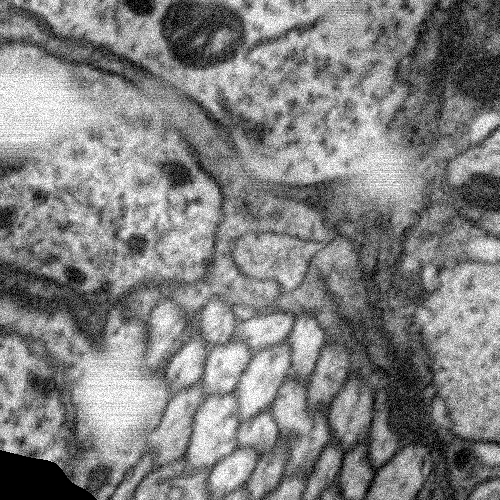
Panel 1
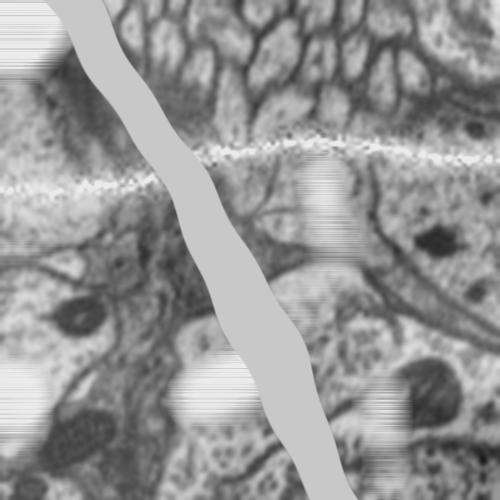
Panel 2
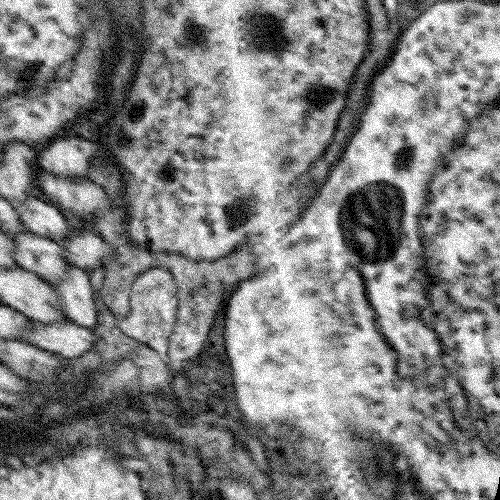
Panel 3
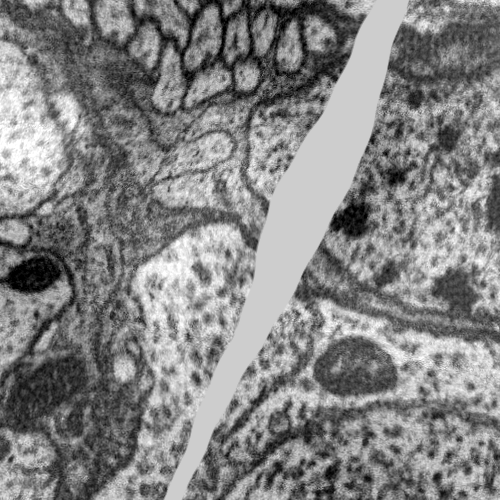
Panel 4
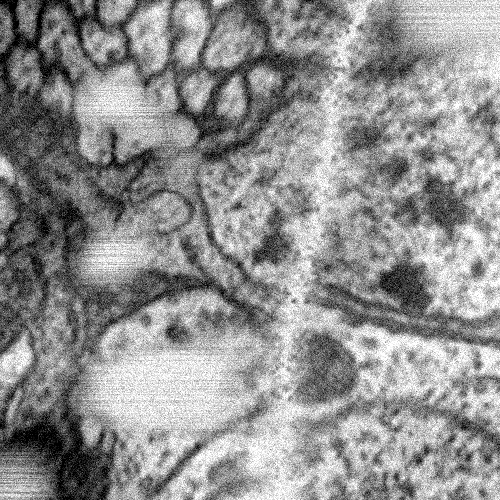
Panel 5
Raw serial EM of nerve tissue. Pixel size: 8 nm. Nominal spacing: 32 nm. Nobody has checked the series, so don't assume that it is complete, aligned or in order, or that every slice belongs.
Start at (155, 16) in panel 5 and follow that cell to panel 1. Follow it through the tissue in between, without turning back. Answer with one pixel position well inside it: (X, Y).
(216, 424)

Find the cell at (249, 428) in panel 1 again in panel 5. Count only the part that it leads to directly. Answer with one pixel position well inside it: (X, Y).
(100, 44)

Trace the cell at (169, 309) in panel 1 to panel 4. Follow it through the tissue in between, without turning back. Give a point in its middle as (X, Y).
(290, 58)

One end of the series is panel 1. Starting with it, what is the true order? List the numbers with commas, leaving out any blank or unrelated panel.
1, 3, 2, 4, 5

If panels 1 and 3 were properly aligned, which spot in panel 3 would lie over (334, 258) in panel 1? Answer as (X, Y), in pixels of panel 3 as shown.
(151, 370)

